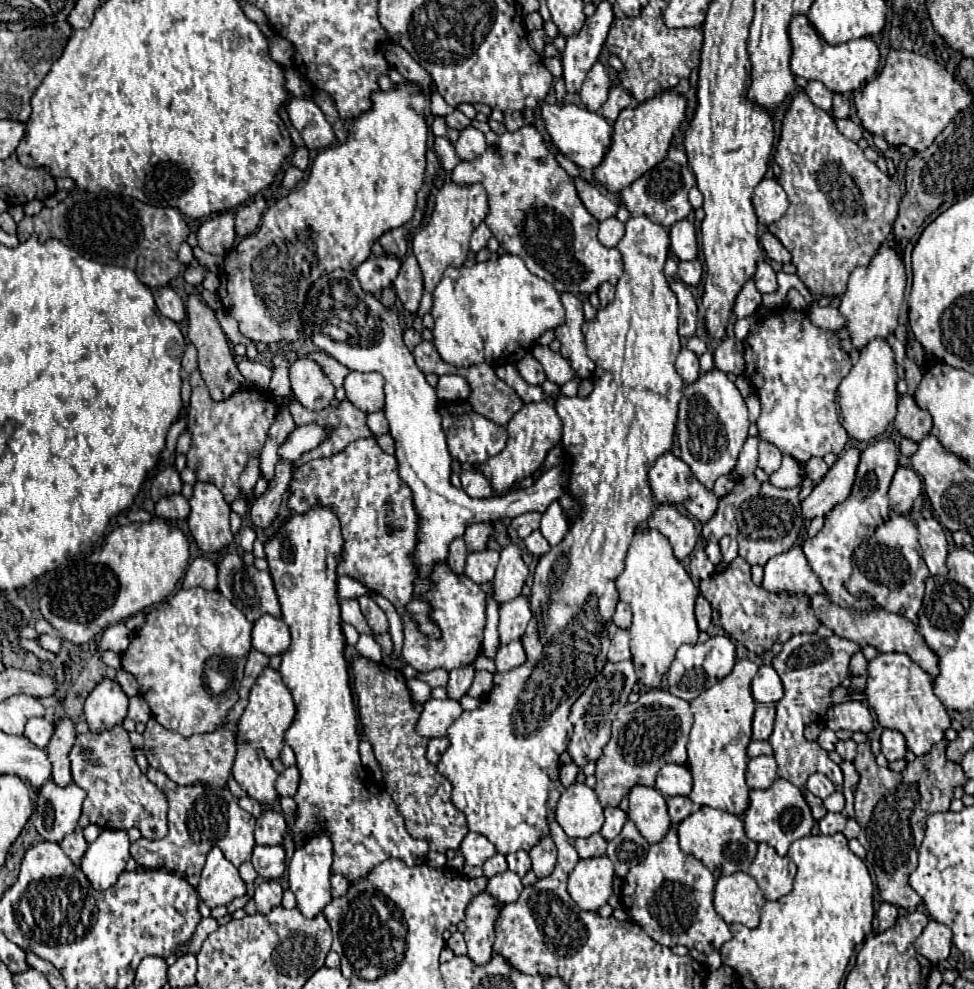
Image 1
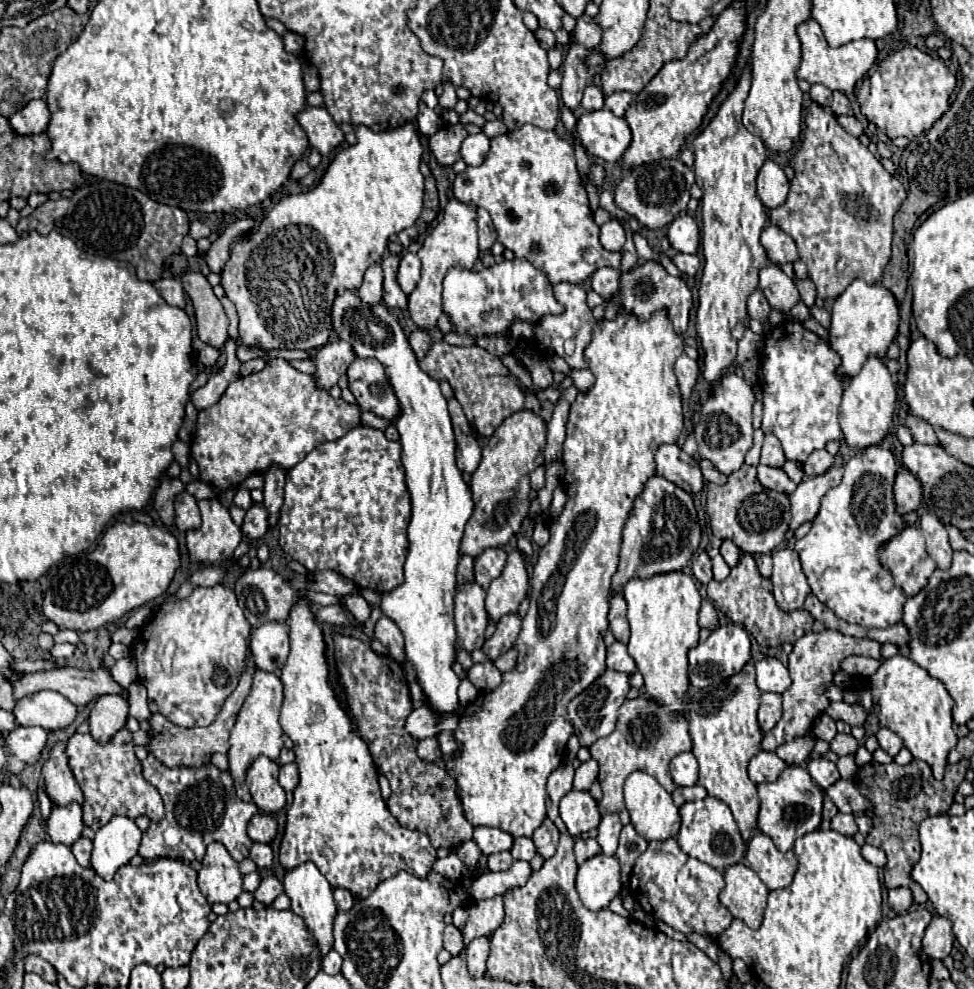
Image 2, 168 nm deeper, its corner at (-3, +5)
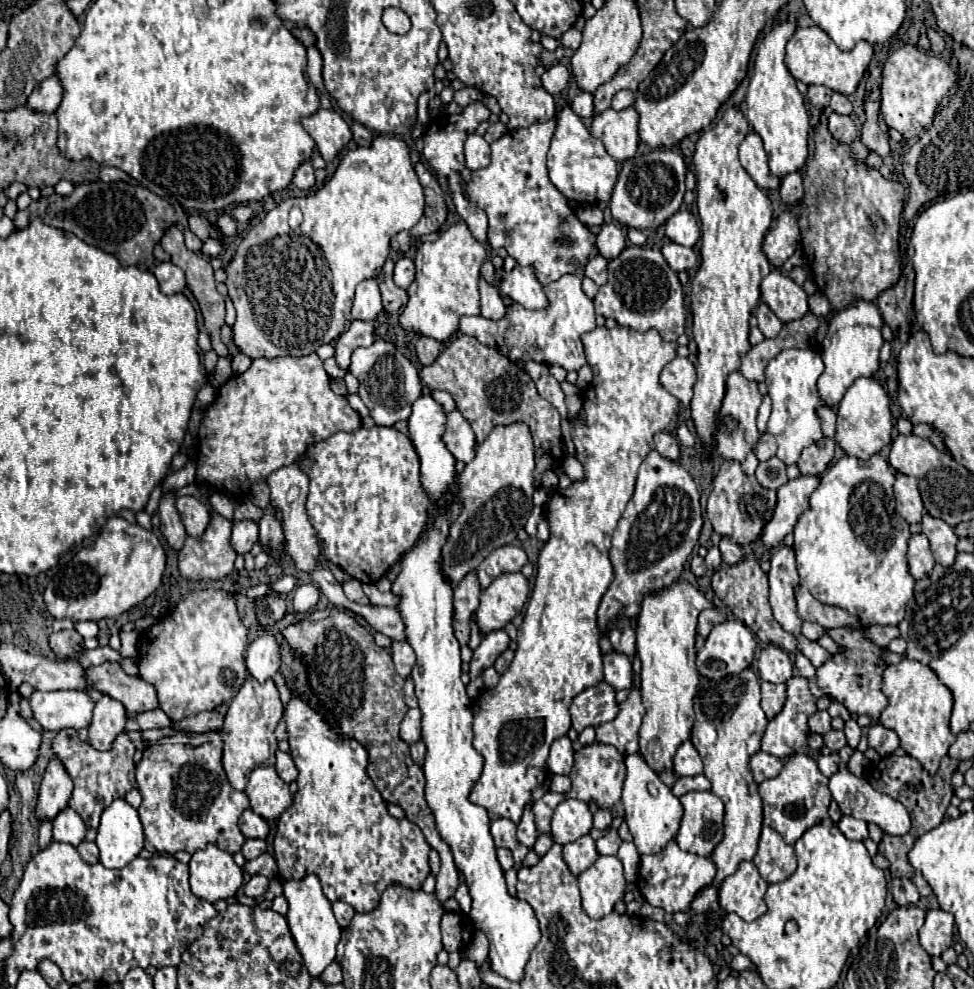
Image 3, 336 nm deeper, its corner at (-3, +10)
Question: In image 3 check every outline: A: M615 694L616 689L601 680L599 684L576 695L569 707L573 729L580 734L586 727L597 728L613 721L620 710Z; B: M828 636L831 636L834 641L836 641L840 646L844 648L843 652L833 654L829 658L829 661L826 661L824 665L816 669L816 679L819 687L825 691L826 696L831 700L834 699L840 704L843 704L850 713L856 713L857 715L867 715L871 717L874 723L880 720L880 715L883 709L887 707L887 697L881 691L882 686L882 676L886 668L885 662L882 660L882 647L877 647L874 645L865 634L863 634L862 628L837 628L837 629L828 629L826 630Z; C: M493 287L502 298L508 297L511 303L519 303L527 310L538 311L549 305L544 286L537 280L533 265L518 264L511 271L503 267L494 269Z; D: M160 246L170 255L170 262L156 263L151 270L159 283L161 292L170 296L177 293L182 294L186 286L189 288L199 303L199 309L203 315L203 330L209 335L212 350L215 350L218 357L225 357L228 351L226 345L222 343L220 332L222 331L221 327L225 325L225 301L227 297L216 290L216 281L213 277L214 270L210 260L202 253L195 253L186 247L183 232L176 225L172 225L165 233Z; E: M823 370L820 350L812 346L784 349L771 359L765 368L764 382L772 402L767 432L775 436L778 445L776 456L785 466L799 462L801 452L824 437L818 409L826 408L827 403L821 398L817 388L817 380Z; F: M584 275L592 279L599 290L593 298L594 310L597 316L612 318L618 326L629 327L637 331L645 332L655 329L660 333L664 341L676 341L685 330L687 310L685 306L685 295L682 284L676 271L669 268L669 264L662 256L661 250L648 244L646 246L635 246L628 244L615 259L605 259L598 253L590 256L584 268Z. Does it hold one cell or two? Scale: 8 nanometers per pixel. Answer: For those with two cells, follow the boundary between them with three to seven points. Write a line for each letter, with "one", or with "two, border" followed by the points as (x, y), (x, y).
A: one
B: one
C: one
D: two, border (169, 262), (172, 262), (182, 271), (186, 285)
E: one
F: two, border (608, 260), (607, 279), (599, 286)

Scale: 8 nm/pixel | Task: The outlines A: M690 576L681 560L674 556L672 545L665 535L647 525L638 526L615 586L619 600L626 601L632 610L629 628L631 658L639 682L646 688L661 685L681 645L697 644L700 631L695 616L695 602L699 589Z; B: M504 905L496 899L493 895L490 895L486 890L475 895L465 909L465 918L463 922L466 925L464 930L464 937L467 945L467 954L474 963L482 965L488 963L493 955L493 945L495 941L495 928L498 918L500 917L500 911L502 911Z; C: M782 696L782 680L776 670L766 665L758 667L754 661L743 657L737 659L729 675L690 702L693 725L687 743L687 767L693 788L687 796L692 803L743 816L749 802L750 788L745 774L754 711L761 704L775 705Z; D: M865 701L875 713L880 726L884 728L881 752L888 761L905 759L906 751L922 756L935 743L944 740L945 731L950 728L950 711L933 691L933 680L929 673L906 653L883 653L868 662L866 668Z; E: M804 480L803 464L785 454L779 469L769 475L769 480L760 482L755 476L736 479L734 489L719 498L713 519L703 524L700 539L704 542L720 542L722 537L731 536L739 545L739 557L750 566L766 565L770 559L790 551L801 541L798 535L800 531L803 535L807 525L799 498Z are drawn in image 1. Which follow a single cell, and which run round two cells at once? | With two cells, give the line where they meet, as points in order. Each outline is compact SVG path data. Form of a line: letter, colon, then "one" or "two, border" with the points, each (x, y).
A: one
B: one
C: two, border (759, 667), (750, 684), (751, 696), (758, 704)
D: two, border (884, 728), (894, 728), (897, 730), (904, 737), (905, 745), (909, 749)
E: two, border (768, 481), (782, 489), (791, 488), (798, 484), (801, 486)

